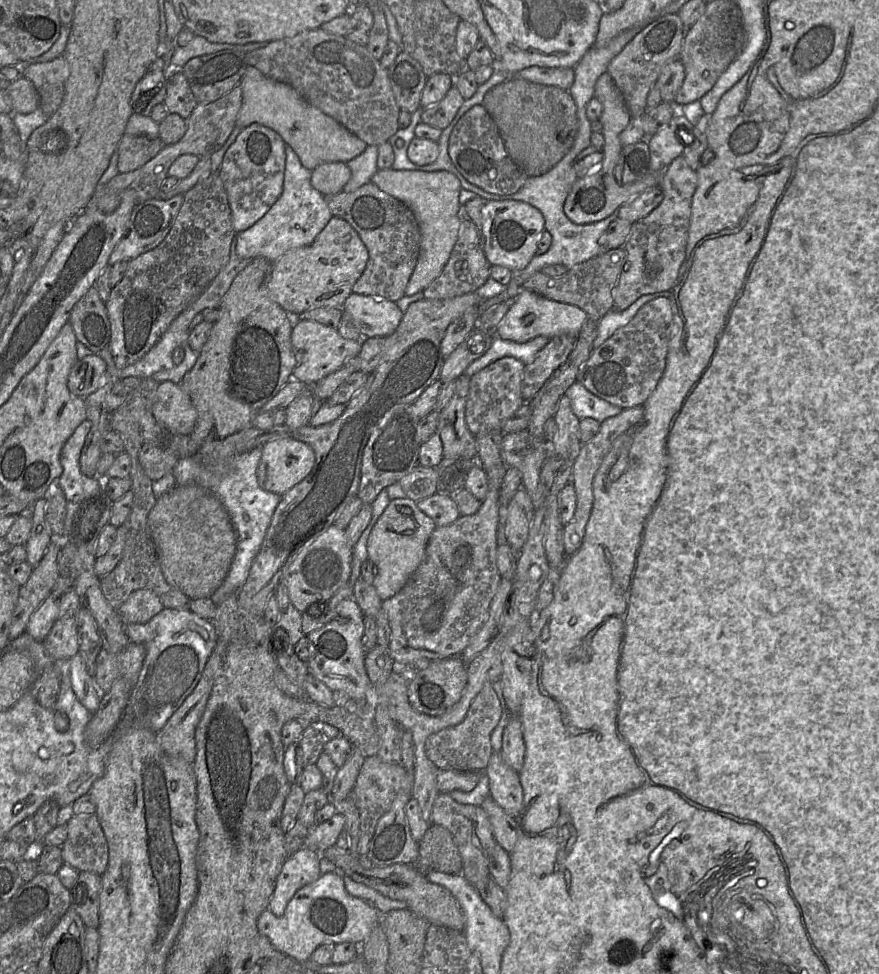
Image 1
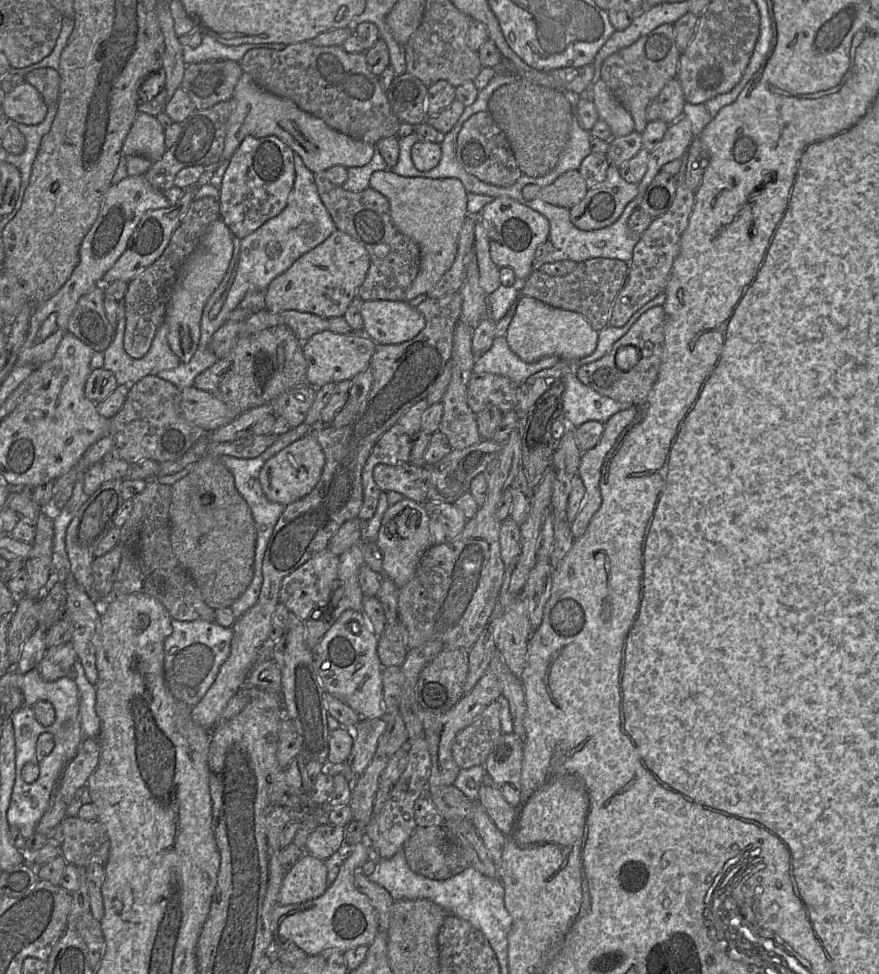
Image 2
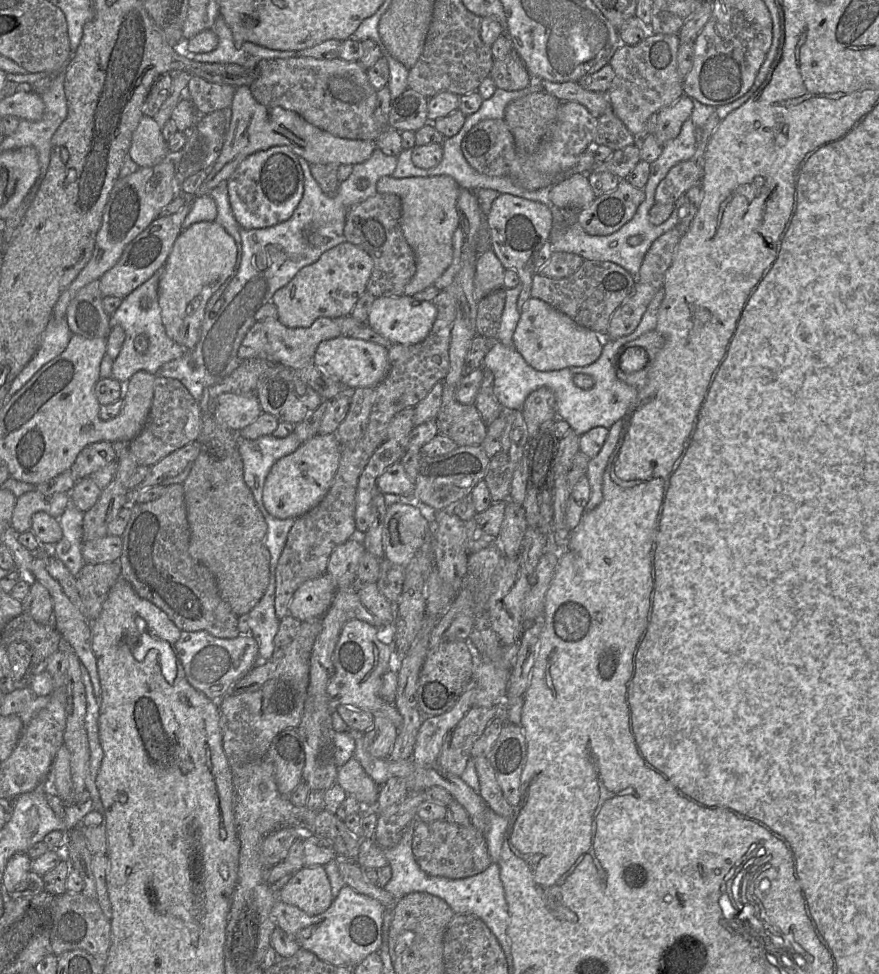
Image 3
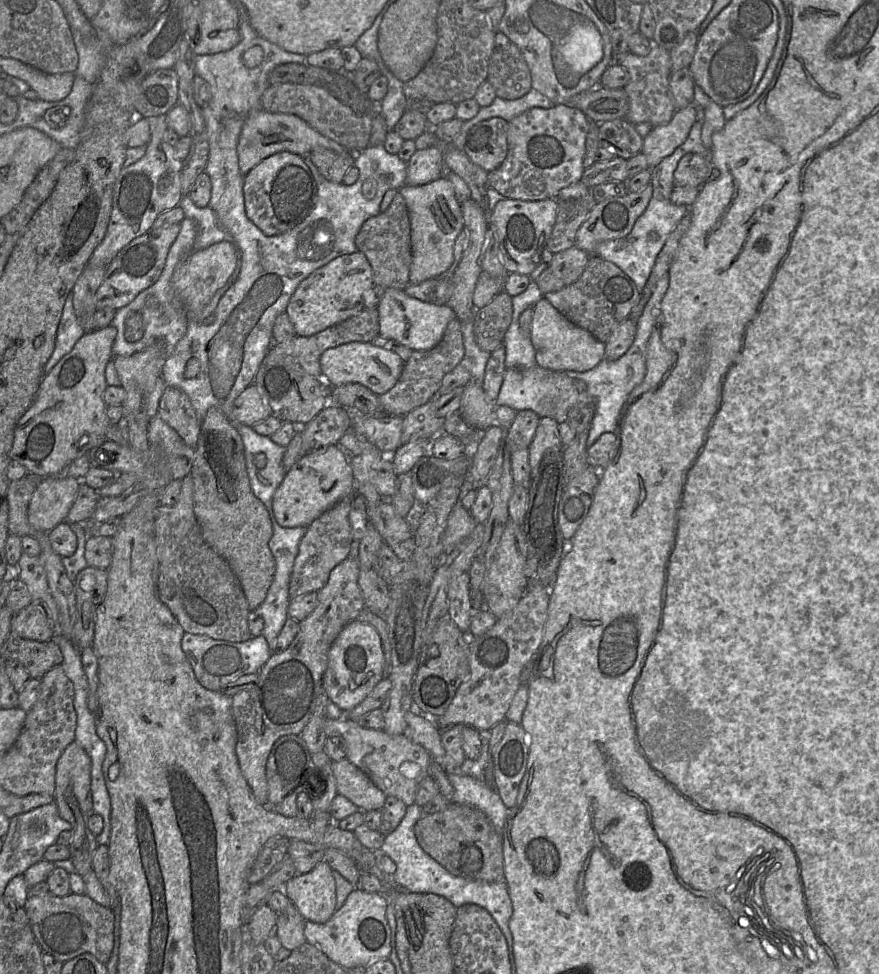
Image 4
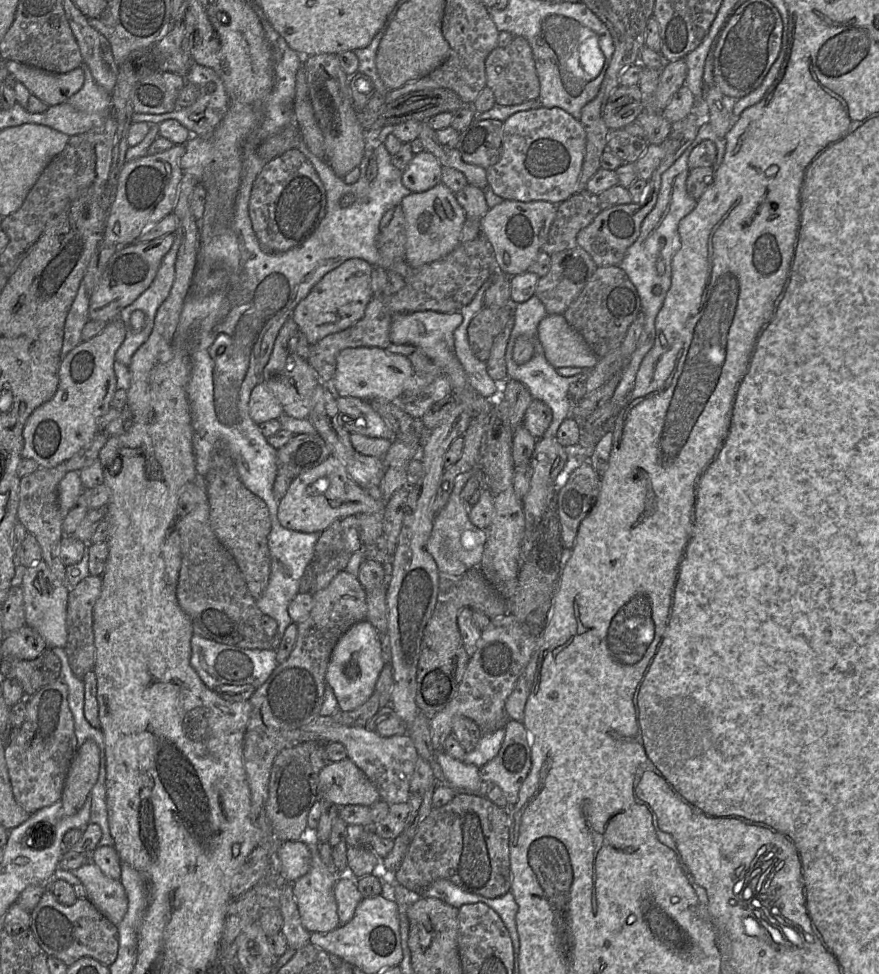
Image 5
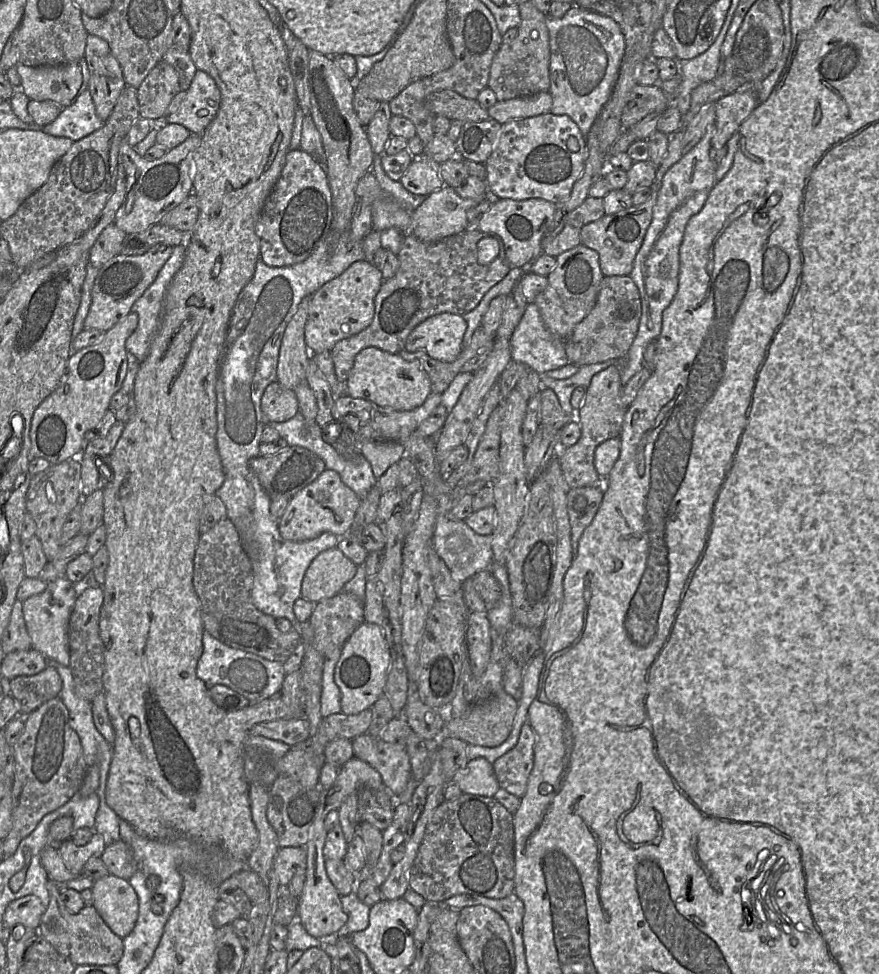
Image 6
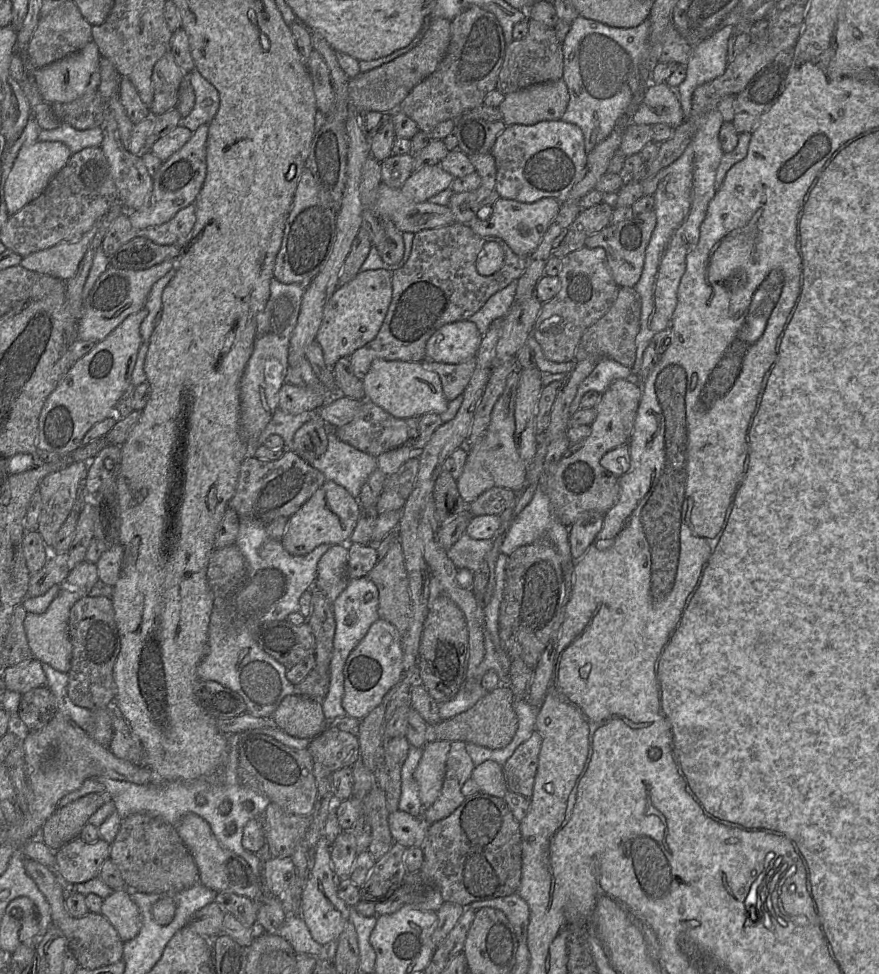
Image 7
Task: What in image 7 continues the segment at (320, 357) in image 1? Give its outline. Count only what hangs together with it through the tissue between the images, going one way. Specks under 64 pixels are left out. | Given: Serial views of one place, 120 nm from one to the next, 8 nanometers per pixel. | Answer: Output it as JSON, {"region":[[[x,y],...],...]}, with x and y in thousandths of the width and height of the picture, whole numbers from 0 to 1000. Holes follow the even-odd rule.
{"region":[[[428,369],[423,372],[420,381],[412,390],[415,410],[433,418],[444,426],[453,430],[479,428],[487,424],[504,425],[510,418],[499,385],[485,378],[480,373],[462,371],[440,371]]]}

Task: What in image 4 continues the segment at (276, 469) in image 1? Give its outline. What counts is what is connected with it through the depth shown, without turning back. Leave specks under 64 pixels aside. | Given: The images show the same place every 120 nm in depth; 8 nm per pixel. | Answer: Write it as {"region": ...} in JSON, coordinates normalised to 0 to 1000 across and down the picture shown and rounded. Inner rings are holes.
{"region":[[[385,457],[347,466],[329,484],[311,509],[311,527],[321,541],[350,541],[388,512],[404,510],[398,467]]]}

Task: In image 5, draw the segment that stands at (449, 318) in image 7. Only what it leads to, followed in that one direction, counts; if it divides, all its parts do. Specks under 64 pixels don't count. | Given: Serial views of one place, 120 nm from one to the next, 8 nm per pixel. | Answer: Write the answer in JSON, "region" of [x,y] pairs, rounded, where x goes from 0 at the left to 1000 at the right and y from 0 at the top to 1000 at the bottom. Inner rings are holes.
{"region":[[[545,241],[536,247],[523,248],[504,265],[470,275],[460,286],[460,296],[452,301],[444,304],[437,304],[435,300],[425,303],[415,317],[414,324],[403,334],[353,354],[349,372],[357,379],[364,391],[375,396],[382,381],[383,366],[390,358],[407,356],[439,358],[445,352],[444,336],[449,324],[478,319],[521,321],[538,308],[546,295],[565,279],[567,271],[561,255],[552,242]]]}

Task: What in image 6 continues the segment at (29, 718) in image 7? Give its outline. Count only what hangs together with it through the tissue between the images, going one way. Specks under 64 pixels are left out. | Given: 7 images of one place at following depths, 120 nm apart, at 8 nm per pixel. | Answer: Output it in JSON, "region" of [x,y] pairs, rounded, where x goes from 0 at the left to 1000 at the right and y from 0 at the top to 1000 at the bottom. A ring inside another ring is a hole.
{"region":[[[52,684],[38,694],[19,694],[10,699],[20,734],[28,736],[49,722],[67,715],[71,700],[63,686]]]}

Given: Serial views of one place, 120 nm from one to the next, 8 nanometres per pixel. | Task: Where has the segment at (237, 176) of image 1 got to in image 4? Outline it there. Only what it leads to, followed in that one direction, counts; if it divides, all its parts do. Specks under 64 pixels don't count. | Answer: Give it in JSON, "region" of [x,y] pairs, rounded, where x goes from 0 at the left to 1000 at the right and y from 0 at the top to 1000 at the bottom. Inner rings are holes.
{"region":[[[321,155],[301,162],[279,180],[276,200],[281,223],[303,242],[313,242],[345,228],[359,208],[361,189],[342,159]]]}

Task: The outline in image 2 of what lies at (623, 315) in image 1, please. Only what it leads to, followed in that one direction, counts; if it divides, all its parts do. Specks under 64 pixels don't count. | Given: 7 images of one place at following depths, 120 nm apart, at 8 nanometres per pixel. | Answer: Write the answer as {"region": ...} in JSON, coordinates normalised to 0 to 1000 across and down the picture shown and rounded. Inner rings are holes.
{"region":[[[757,300],[751,301],[744,307],[729,315],[726,319],[724,319],[710,335],[696,336],[692,334],[683,339],[680,341],[680,350],[676,361],[650,373],[654,374],[654,378],[656,379],[661,375],[669,374],[685,368],[695,359],[697,353],[714,341],[718,335],[727,328],[727,325],[732,321],[744,314],[754,313],[757,311],[757,308]]]}

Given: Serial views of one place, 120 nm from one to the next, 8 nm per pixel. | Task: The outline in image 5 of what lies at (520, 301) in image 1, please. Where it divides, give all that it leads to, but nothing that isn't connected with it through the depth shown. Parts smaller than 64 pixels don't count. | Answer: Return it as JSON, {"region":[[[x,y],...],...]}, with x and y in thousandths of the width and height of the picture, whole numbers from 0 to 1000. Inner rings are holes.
{"region":[[[622,322],[614,330],[612,349],[621,370],[630,378],[655,377],[672,380],[683,369],[639,322]]]}

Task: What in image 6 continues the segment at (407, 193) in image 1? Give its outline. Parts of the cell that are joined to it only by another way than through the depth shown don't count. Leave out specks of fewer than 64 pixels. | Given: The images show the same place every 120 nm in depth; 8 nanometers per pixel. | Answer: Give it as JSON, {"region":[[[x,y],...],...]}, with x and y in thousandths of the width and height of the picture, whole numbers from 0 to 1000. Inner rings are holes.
{"region":[[[504,191],[485,201],[469,217],[468,241],[496,248],[530,236],[531,218],[548,206],[526,203],[516,193]]]}

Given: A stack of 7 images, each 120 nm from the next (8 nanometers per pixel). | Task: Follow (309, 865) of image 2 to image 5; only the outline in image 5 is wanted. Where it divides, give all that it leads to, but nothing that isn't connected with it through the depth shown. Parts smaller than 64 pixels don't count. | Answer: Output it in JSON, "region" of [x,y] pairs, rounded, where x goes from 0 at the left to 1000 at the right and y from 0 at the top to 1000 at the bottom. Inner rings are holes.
{"region":[[[359,854],[348,859],[347,864],[350,867],[355,877],[354,889],[352,894],[332,907],[334,922],[338,927],[339,935],[345,951],[352,957],[373,957],[387,950],[383,938],[383,926],[380,919],[380,910],[386,896],[378,896],[365,882],[361,871],[362,861]]]}

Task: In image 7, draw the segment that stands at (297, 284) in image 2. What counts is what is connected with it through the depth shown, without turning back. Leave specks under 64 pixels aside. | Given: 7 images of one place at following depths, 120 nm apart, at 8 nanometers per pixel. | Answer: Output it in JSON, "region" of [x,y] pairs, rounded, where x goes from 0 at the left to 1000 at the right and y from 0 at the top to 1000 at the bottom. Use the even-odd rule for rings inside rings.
{"region":[[[439,276],[408,278],[399,289],[380,299],[367,317],[366,331],[358,346],[373,378],[428,346],[445,311],[446,280]]]}

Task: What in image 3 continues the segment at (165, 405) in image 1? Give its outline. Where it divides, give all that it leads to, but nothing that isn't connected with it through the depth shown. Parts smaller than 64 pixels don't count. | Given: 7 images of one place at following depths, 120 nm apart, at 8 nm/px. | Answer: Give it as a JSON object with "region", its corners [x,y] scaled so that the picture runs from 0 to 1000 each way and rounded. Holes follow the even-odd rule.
{"region":[[[254,403],[245,410],[245,430],[266,444],[282,438],[298,424],[290,403]]]}

